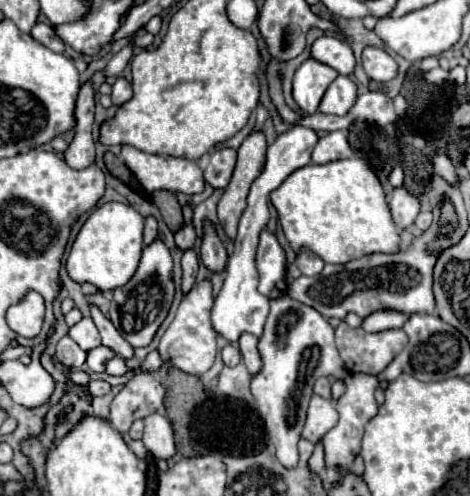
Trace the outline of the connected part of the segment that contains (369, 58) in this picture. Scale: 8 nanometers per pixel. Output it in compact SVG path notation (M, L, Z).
M367 46L363 50L363 68L365 68L367 76L379 84L393 80L399 70L395 58L377 46Z

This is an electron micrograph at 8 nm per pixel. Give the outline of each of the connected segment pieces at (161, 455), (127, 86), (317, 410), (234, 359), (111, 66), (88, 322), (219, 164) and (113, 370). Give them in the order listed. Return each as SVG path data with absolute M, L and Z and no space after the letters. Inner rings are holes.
M151 414L145 418L143 444L157 460L171 460L175 450L175 434L171 422L161 414Z
M122 77L116 79L112 85L111 100L114 105L120 106L130 100L133 96L131 84Z
M313 396L311 402L309 402L303 436L315 444L335 424L337 424L337 410L335 410L335 406L329 400L321 398L321 396Z
M227 344L227 346L221 350L221 354L223 354L223 362L225 362L225 366L237 366L239 360L241 360L239 350L237 350L235 346L231 346L231 344Z
M130 41L120 52L115 54L104 68L103 73L106 77L119 76L125 69L133 56L133 44Z
M91 316L83 318L81 322L77 322L75 326L71 326L69 330L69 336L83 348L83 350L93 350L97 346L101 346L101 336L99 336L99 330L93 322Z
M221 148L211 152L205 166L207 184L211 184L213 188L225 188L229 184L229 178L233 176L235 162L237 162L235 148Z
M113 356L113 358L107 362L107 368L105 368L105 372L107 372L107 374L111 374L111 376L121 376L121 374L125 374L125 372L127 372L125 360L123 360L123 358L117 358L117 356Z

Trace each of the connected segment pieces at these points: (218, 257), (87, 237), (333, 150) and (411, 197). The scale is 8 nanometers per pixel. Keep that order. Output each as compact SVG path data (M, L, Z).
M209 224L205 226L205 238L203 238L203 246L201 246L201 262L213 274L223 272L227 268L227 262L229 262L229 256L227 256L223 242L215 234L213 226L209 226Z
M107 202L99 206L83 224L79 236L73 242L67 258L69 276L83 284L91 282L101 292L125 286L135 274L143 250L143 216L129 204Z
M335 130L335 132L329 132L329 134L319 138L319 142L313 150L311 162L313 164L329 164L329 162L335 162L335 160L351 158L351 156L353 156L353 150L347 142L347 136L339 130Z
M399 186L399 188L391 190L389 208L391 208L391 214L393 214L397 228L405 230L407 226L413 224L413 220L421 212L421 200L415 194L407 192L405 186Z

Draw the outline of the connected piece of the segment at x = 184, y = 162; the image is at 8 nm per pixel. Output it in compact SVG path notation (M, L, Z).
M123 146L121 158L147 192L171 190L183 194L197 194L205 188L203 170L193 160L145 154L135 146Z

